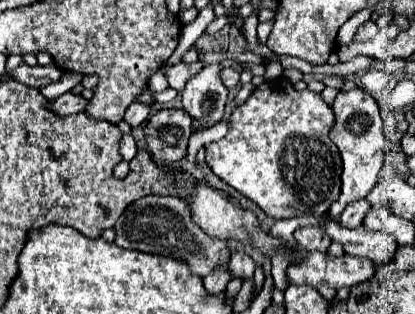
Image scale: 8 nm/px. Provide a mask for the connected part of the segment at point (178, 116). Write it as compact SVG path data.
M159 110L145 124L145 140L157 164L183 158L189 136L191 118L183 110Z

